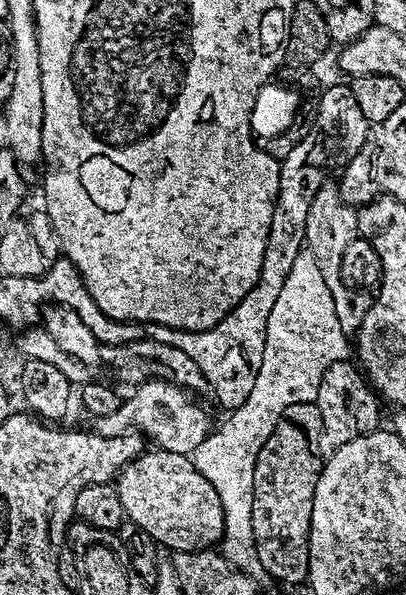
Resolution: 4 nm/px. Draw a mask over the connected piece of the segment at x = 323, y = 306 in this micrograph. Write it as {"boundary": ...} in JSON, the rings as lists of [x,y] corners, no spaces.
{"boundary":[[[306,250],[294,258],[294,267],[282,285],[282,294],[278,294],[278,302],[274,302],[274,310],[270,310],[270,318],[266,322],[266,342],[262,354],[262,366],[258,370],[258,378],[254,378],[254,390],[250,390],[250,398],[242,402],[242,406],[231,409],[228,421],[215,430],[190,455],[192,465],[210,482],[218,494],[224,511],[224,535],[218,545],[225,560],[237,572],[243,572],[251,578],[256,578],[264,571],[262,562],[258,562],[258,554],[252,537],[252,491],[254,490],[254,466],[258,462],[258,453],[262,446],[266,446],[266,438],[274,430],[278,418],[290,406],[295,404],[311,404],[318,394],[318,386],[322,382],[322,374],[334,362],[348,360],[350,356],[350,342],[344,329],[334,314],[332,295],[326,290],[326,282],[322,282],[322,274],[318,271],[318,264]]]}

